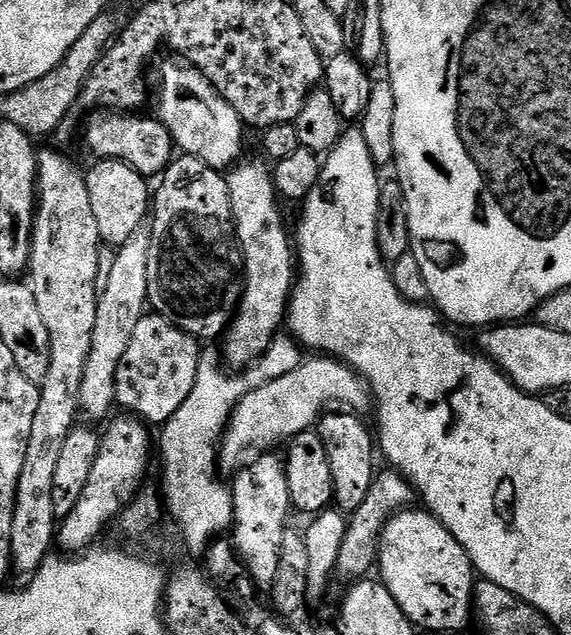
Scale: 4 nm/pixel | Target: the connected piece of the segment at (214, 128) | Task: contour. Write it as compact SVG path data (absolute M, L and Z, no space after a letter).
M187 61L179 62L164 63L160 67L160 96L156 99L155 114L160 123L170 129L173 144L183 154L206 161L206 165L223 172L241 162L245 124L241 123L238 113L234 113L234 105L222 98L197 67Z

